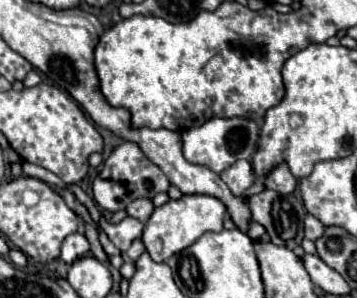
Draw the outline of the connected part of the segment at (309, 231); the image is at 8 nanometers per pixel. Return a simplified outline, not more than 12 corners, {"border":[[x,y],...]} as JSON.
{"border":[[305,216],[305,238],[317,240],[325,226],[315,216]]}

